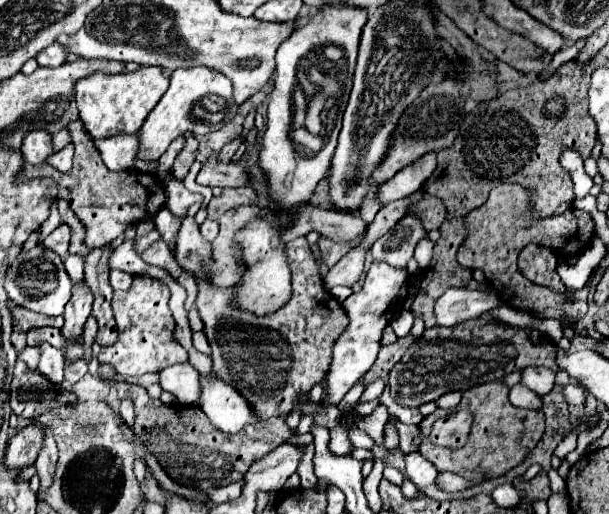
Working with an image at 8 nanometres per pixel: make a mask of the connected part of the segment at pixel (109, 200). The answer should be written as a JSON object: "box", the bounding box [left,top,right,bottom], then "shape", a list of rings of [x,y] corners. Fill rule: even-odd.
{"box":[24,121,166,249],"shape":[[[78,121],[68,123],[68,133],[74,145],[74,159],[72,159],[72,169],[70,173],[60,173],[56,167],[42,163],[42,165],[26,165],[24,175],[30,177],[50,177],[56,179],[60,193],[60,199],[70,201],[72,211],[80,219],[80,223],[86,227],[84,235],[84,245],[88,249],[104,247],[112,243],[120,233],[126,231],[128,223],[138,223],[142,219],[154,217],[160,207],[166,203],[166,193],[160,181],[154,175],[148,173],[138,173],[138,171],[110,171],[100,157],[100,151],[94,147],[92,139],[82,133],[84,129],[80,127]]]}

